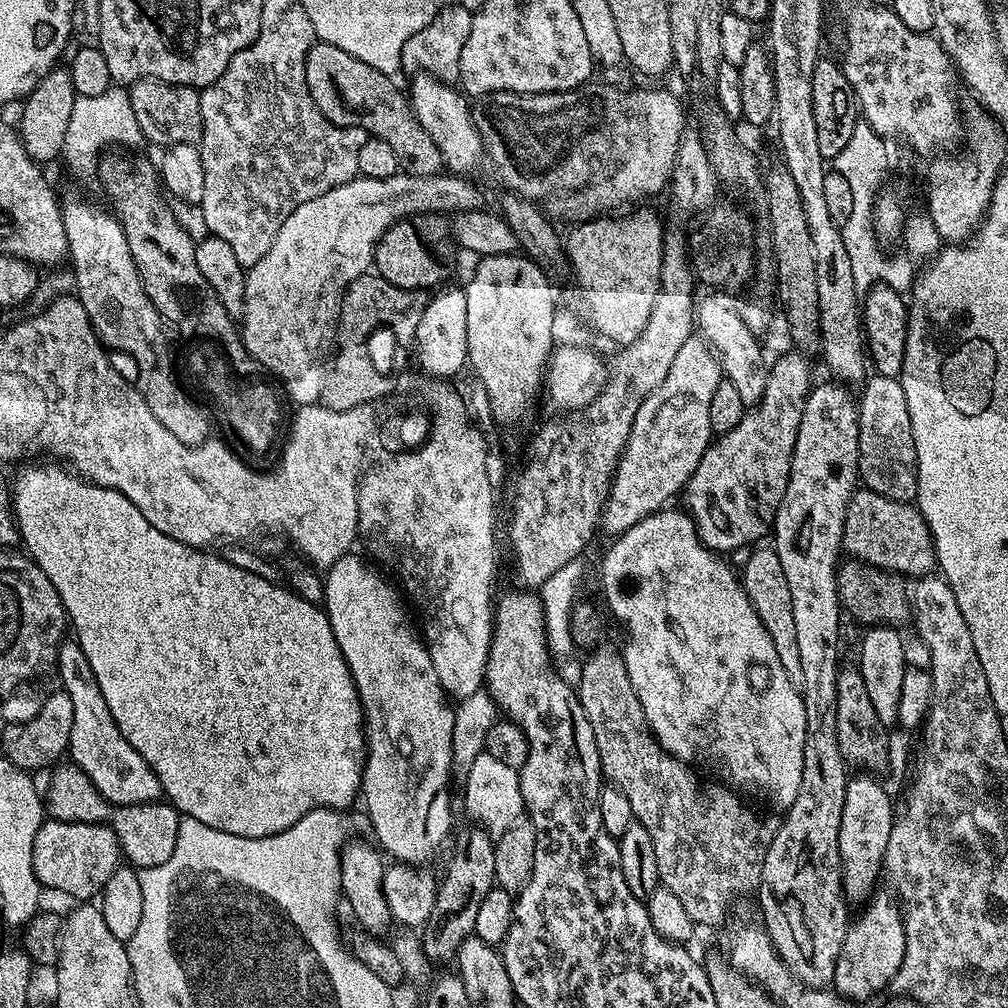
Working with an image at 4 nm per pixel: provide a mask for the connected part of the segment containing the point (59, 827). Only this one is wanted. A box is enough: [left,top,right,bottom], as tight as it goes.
[33,819,122,902]

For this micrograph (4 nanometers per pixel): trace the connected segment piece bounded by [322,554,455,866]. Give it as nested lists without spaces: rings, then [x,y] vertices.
[[[356,554],[343,556],[334,562],[332,567],[327,569],[323,577],[324,599],[322,607],[328,613],[328,621],[332,627],[334,638],[346,658],[346,666],[350,666],[350,674],[356,683],[360,705],[364,711],[364,734],[368,745],[368,754],[364,761],[364,782],[362,785],[362,804],[368,807],[368,820],[372,823],[372,828],[376,831],[375,843],[393,861],[401,864],[411,864],[413,866],[423,865],[424,860],[428,860],[444,844],[444,839],[448,836],[448,831],[452,828],[452,796],[450,791],[450,781],[452,780],[452,754],[451,754],[451,735],[454,734],[455,714],[453,705],[450,703],[450,697],[444,691],[444,687],[438,682],[438,674],[434,674],[434,662],[430,662],[427,643],[422,639],[421,633],[412,625],[412,620],[408,617],[408,612],[404,609],[404,604],[400,601],[400,596],[396,593],[397,585],[391,584],[388,580],[383,580],[374,569],[373,565],[367,559],[359,560]]]

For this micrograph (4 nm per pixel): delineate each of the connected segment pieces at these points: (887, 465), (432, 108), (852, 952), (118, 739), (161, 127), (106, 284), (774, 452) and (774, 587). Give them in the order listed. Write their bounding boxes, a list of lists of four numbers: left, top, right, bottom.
[[858,375,918,504],[410,74,484,174],[831,890,906,1002],[54,638,162,805],[127,78,202,144],[62,192,210,443],[682,350,814,554],[742,547,802,685]]

